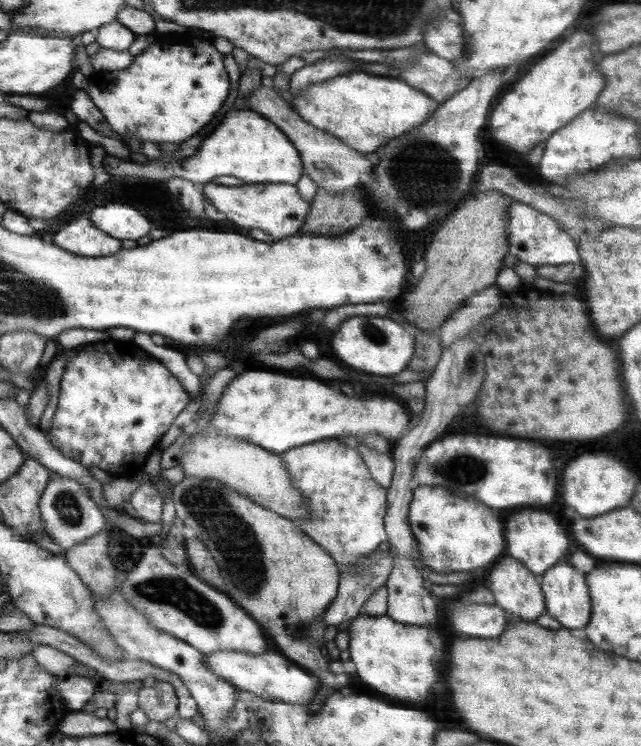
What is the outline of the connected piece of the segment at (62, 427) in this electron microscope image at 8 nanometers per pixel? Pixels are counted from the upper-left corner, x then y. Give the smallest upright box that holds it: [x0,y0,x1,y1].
[48,340,188,478]

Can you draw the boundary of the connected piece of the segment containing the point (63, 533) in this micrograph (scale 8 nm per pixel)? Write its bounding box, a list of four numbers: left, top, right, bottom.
[40,477,107,551]

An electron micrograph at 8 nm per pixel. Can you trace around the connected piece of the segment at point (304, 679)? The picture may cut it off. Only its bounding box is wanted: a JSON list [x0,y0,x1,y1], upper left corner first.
[205,650,320,705]

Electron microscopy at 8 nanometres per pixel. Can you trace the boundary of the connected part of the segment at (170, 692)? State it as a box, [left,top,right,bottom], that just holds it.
[139,681,178,724]

